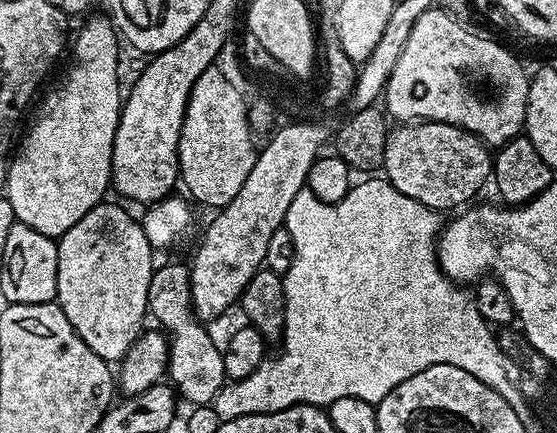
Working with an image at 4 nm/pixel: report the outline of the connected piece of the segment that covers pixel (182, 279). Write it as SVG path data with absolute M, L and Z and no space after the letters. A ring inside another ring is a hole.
M170 263L157 266L148 285L147 310L170 334L167 374L177 394L193 406L207 406L225 386L222 351L216 349L207 333L206 325L194 314L191 297L190 269L187 264Z

